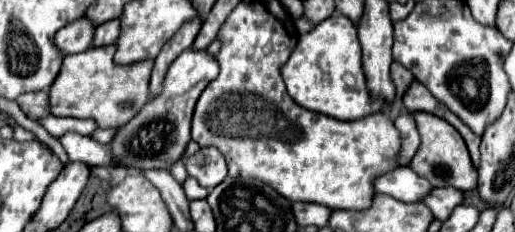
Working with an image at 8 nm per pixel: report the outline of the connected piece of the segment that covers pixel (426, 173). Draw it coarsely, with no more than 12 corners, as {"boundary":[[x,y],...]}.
{"boundary":[[411,113],[421,145],[409,167],[433,187],[477,187],[463,137]]}

